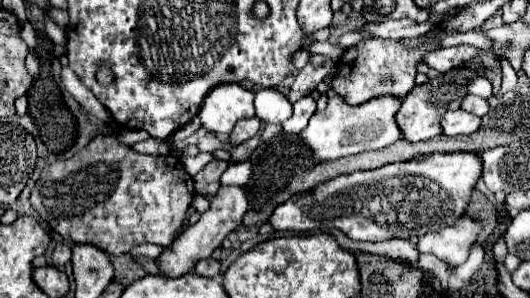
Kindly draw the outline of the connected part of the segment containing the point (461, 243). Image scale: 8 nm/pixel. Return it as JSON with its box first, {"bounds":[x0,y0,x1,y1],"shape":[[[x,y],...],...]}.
{"bounds":[417,215,483,265],"shape":[[[461,215],[453,225],[441,229],[441,231],[427,233],[427,235],[419,237],[417,247],[419,247],[419,253],[431,253],[431,255],[435,255],[435,257],[439,257],[439,259],[443,259],[443,261],[447,261],[451,265],[461,265],[469,257],[469,249],[475,245],[481,229],[483,229],[483,225],[479,221],[471,219],[469,215]]]}

